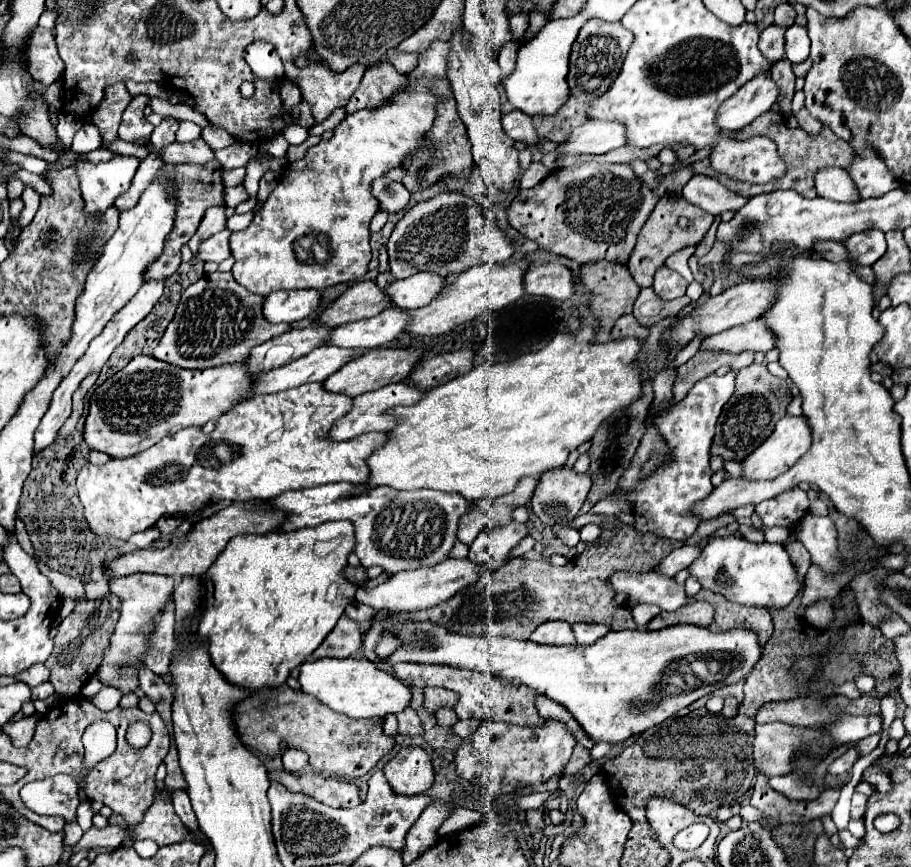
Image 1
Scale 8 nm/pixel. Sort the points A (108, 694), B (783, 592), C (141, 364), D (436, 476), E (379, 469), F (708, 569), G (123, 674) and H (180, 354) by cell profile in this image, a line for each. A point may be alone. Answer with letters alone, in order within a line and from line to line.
A
B F
C
D E
G
H

